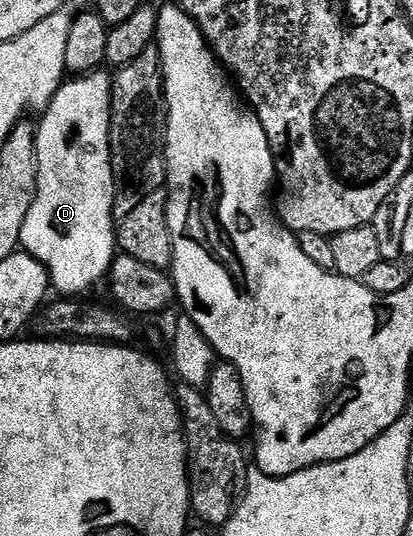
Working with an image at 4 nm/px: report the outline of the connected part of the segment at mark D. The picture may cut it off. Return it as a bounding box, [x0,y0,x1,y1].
[20,70,118,298]

